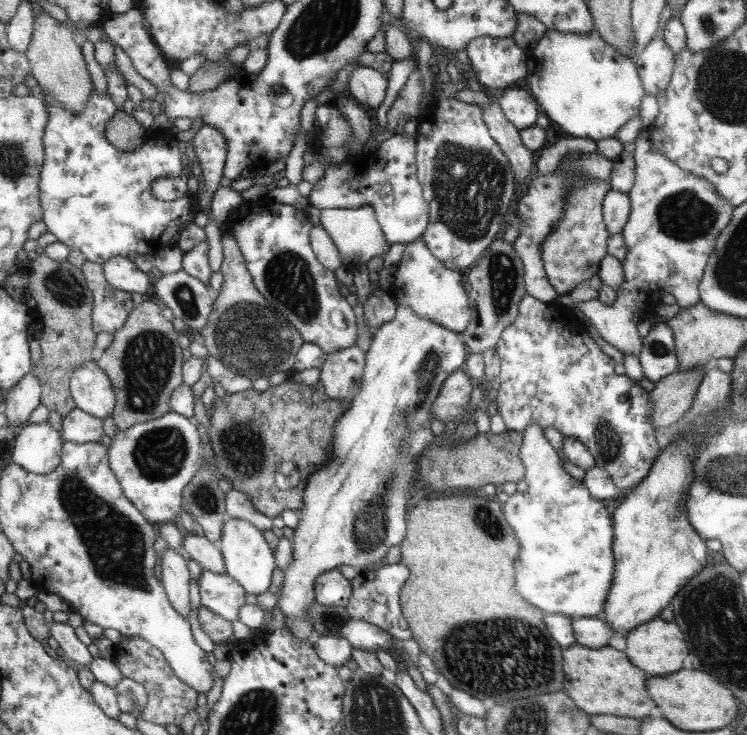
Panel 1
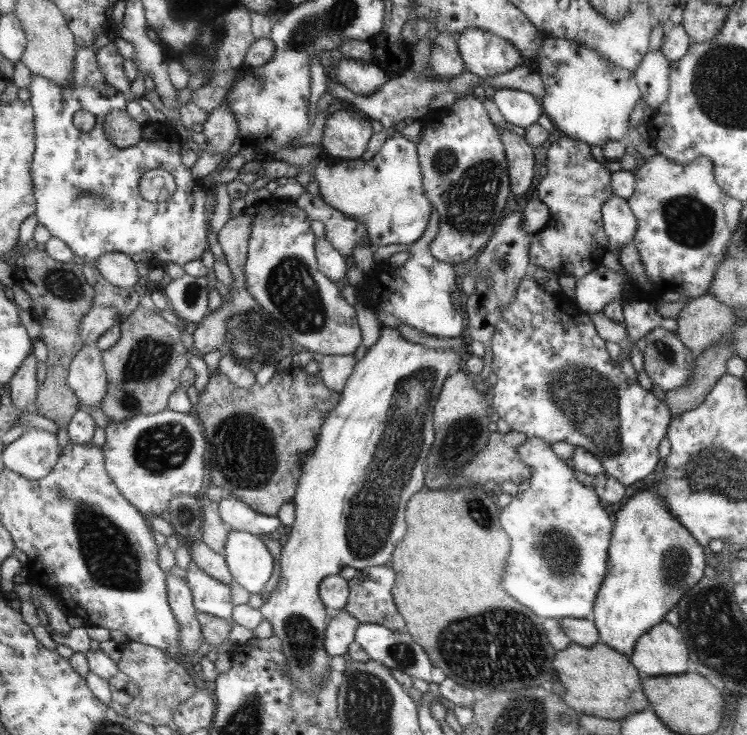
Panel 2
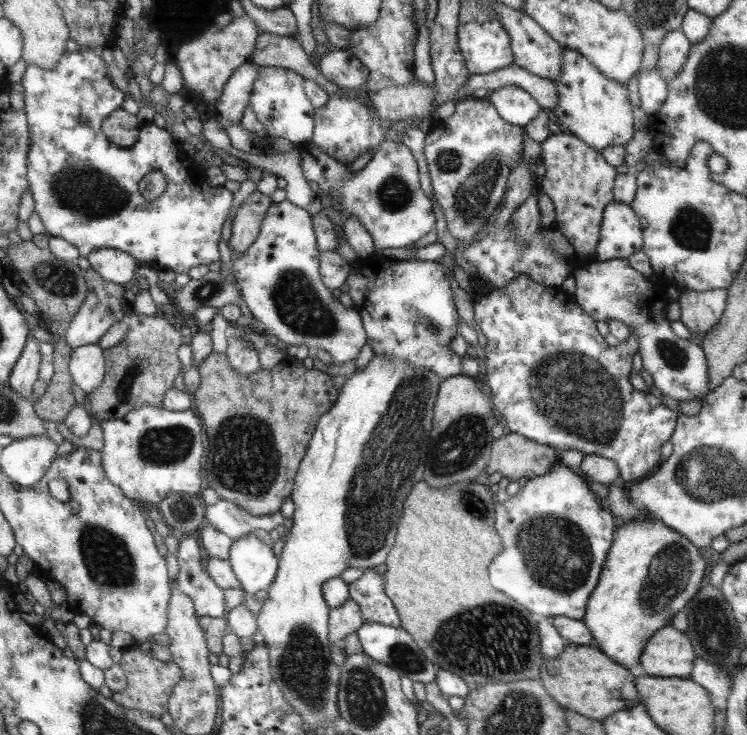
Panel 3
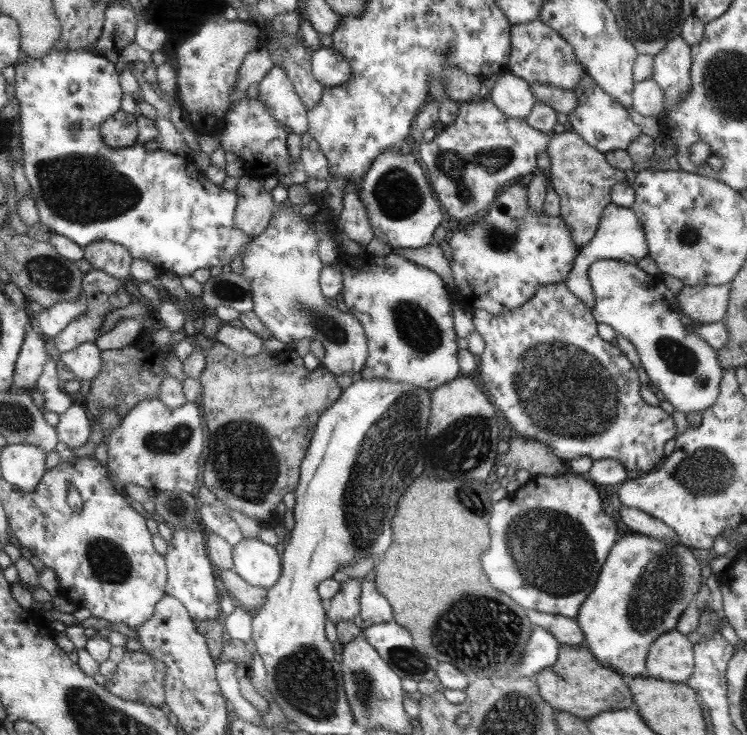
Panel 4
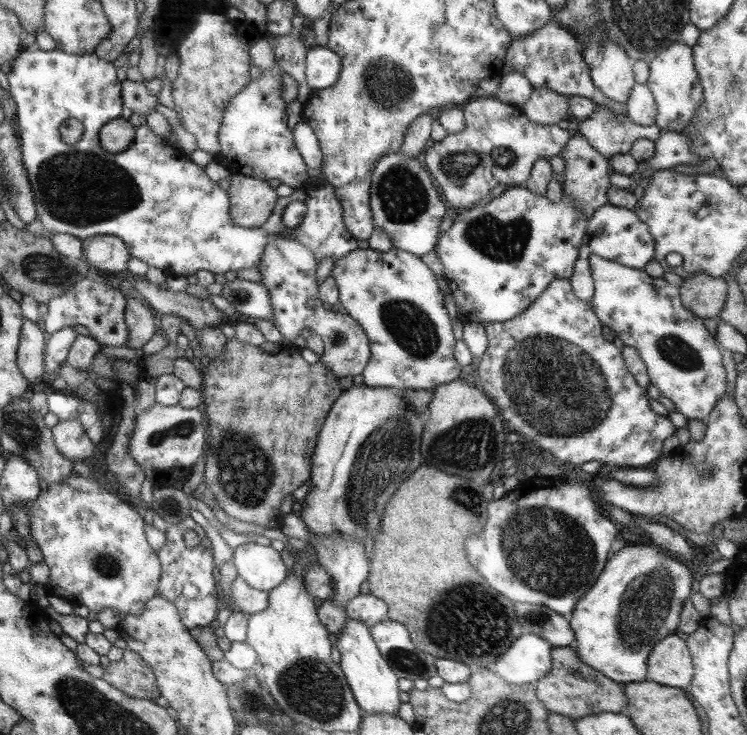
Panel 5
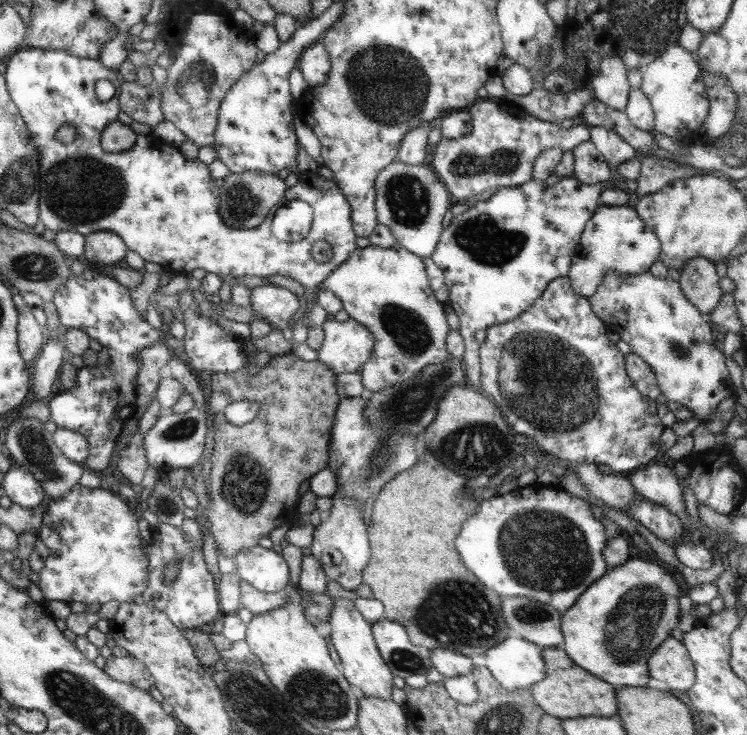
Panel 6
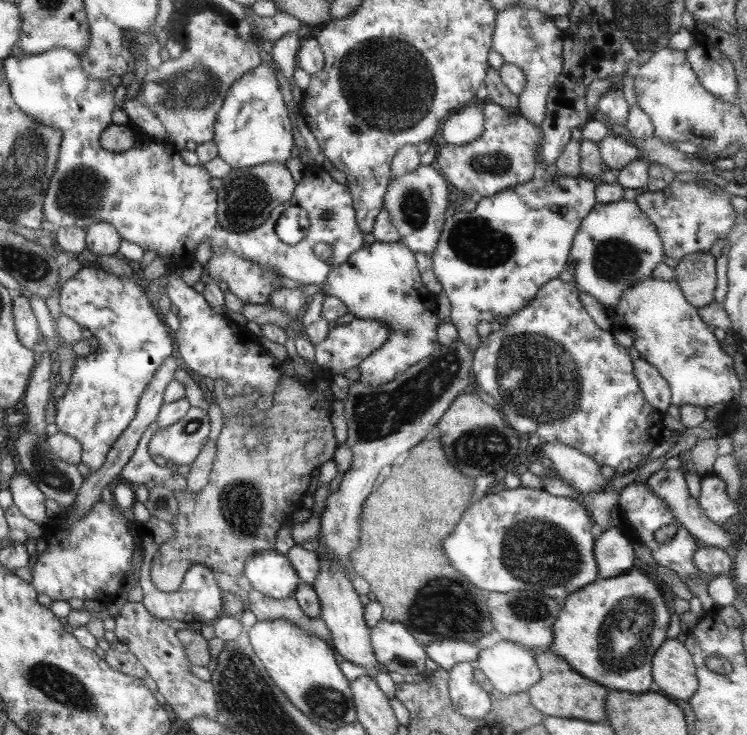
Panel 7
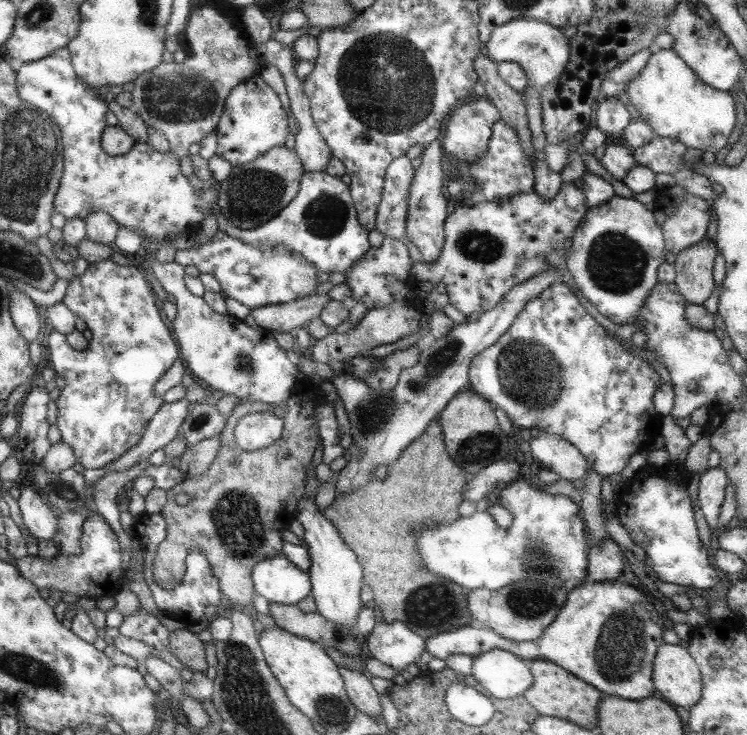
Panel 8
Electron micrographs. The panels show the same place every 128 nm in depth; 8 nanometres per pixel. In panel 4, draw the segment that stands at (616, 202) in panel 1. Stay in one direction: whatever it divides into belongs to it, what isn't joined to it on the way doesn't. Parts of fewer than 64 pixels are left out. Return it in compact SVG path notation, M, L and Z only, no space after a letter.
M610 203L603 212L600 224L594 238L581 250L573 264L572 274L566 279L569 291L581 297L590 308L593 305L593 287L588 275L589 267L597 260L621 260L637 264L638 260L649 256L648 240L645 236L644 225L632 208Z

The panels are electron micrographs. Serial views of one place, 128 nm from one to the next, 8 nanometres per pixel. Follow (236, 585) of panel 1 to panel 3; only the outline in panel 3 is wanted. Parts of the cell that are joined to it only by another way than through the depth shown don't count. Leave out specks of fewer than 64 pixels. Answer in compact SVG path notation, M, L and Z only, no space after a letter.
M179 536L178 542L178 566L179 572L176 581L171 580L174 590L184 592L196 606L197 616L209 616L210 618L222 618L226 614L224 604L224 590L214 579L206 576L202 556L198 552L198 542L188 536Z

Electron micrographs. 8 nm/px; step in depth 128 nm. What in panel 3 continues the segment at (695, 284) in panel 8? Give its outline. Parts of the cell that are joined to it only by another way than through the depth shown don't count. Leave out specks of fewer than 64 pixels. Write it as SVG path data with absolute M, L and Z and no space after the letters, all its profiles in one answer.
M727 289L685 291L678 299L681 306L680 322L690 335L706 335L720 322L726 307Z

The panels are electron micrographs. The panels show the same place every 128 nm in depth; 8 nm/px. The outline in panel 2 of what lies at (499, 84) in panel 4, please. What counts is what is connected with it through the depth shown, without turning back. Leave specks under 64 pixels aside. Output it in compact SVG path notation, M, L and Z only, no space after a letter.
M498 89L494 94L494 102L506 122L525 130L538 123L543 114L541 101L532 94L520 90Z

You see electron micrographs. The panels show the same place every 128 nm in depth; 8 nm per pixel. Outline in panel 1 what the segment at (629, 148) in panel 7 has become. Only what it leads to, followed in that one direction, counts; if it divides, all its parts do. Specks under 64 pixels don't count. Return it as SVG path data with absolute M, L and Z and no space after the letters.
M547 29L533 49L533 55L529 75L525 77L528 80L528 91L536 99L542 113L570 136L593 141L609 139L620 130L620 126L638 117L645 90L641 76L638 76L640 72L636 72L632 59L617 52L596 29L592 29L589 33L561 33Z

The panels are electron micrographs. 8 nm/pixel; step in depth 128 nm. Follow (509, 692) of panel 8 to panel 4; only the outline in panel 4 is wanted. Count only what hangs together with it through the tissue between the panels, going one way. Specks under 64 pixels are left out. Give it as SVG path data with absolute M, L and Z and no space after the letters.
M536 626L534 636L530 636L530 644L526 648L526 660L522 658L522 664L516 668L518 674L530 677L530 674L552 666L558 658L561 645L550 631L546 632L544 628Z

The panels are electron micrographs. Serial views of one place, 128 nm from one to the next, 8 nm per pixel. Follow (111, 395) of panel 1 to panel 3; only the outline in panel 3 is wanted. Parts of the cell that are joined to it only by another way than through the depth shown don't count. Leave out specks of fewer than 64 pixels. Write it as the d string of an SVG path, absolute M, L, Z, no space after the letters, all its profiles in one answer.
M86 344L73 350L69 362L73 384L90 394L103 383L105 377L105 356L97 344Z

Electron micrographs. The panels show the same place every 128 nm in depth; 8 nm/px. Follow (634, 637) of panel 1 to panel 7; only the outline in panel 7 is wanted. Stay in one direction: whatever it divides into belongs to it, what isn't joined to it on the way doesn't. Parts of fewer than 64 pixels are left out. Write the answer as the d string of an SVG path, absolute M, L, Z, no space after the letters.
M677 638L665 640L653 664L654 682L662 689L662 694L688 701L697 692L699 679L693 653Z

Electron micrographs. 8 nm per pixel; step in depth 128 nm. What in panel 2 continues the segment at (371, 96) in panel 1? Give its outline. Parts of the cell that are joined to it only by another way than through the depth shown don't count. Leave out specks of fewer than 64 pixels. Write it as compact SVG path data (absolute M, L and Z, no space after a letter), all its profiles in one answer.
M346 58L336 62L330 71L336 74L340 85L358 96L370 96L380 91L390 79L373 63Z

